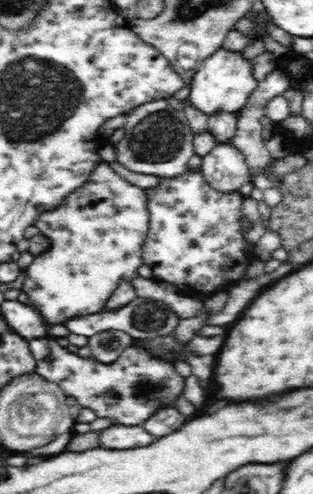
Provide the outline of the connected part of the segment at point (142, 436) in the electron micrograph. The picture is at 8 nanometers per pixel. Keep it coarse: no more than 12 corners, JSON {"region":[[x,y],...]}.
{"region":[[142,425],[102,430],[105,449],[148,446],[154,440]]}

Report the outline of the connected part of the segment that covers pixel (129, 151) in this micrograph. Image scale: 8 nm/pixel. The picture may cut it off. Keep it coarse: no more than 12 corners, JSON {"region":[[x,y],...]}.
{"region":[[183,110],[130,112],[113,147],[124,168],[182,176],[195,150]]}

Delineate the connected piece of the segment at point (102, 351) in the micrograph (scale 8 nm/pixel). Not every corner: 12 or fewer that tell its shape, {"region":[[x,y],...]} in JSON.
{"region":[[121,330],[88,337],[91,357],[116,360],[133,338]]}

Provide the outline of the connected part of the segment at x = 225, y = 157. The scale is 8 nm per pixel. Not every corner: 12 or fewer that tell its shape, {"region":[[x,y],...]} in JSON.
{"region":[[232,144],[203,156],[210,188],[231,193],[251,182],[245,156]]}

